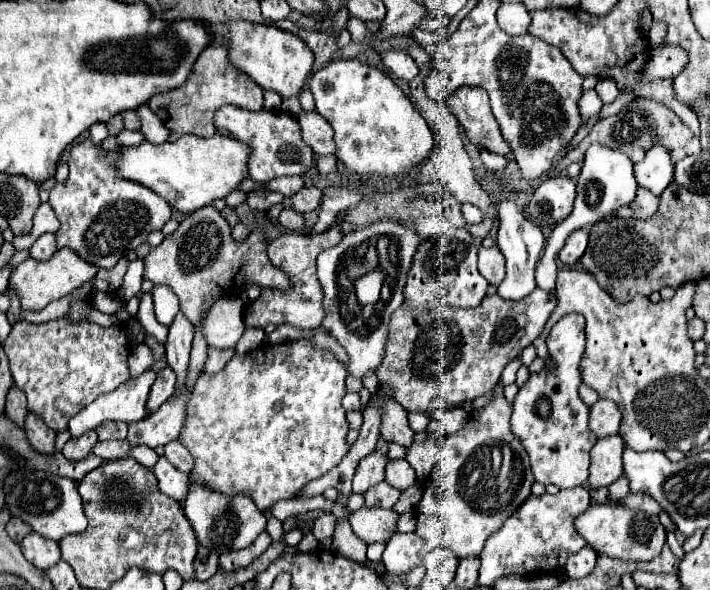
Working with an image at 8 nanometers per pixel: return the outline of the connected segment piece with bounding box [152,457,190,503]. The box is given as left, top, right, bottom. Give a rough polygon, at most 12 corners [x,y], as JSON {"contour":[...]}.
{"contour":[[164,457],[152,469],[158,489],[184,503],[190,477]]}

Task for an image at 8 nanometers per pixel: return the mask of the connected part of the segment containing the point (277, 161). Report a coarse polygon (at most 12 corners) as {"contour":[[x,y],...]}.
{"contour":[[222,105],[218,131],[254,151],[250,179],[304,175],[316,161],[284,111]]}

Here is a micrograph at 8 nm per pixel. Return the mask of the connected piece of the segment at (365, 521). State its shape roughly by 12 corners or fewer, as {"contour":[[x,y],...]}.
{"contour":[[362,507],[348,517],[366,543],[386,543],[398,513]]}

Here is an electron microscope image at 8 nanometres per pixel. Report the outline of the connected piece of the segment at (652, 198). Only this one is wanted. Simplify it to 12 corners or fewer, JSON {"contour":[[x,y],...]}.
{"contour":[[640,187],[636,199],[616,209],[620,217],[646,217],[658,209],[658,197]]}

